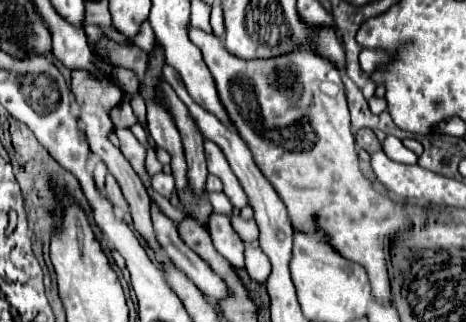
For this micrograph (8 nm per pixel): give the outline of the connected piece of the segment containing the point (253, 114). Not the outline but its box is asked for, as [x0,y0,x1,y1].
[188,25,424,301]

